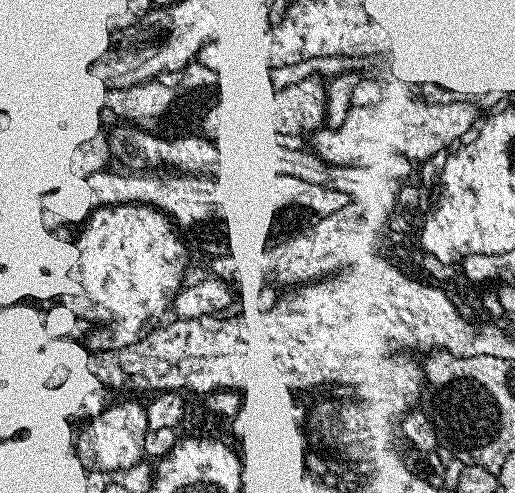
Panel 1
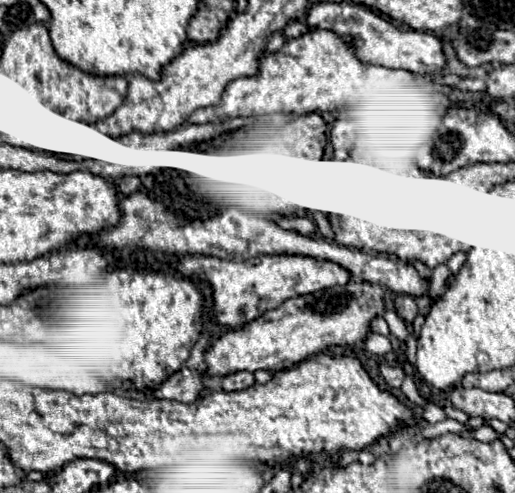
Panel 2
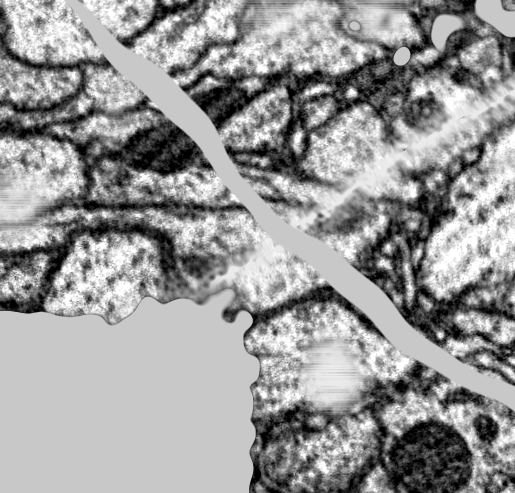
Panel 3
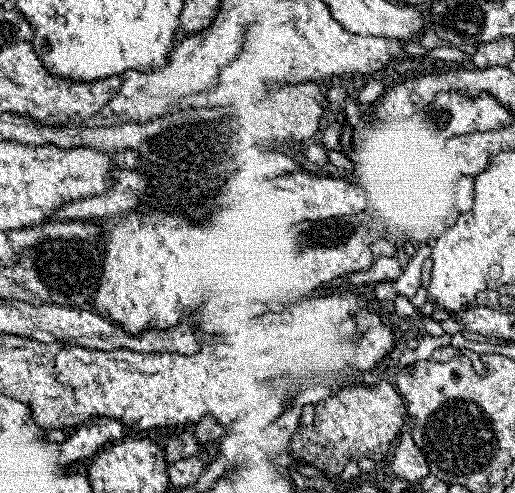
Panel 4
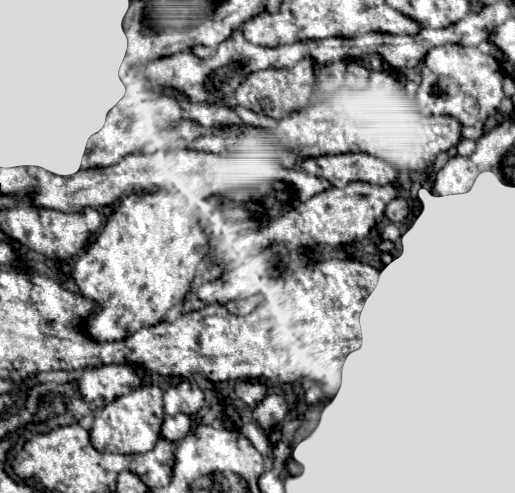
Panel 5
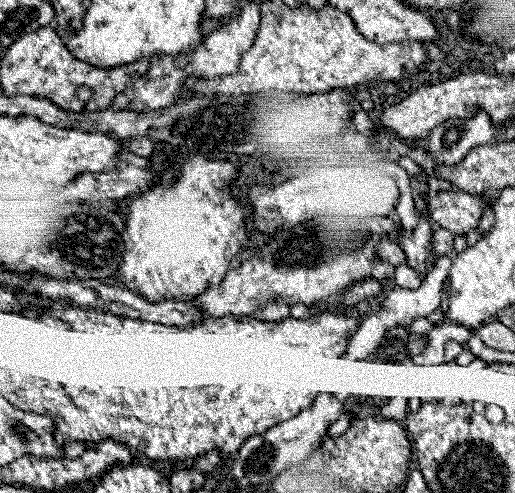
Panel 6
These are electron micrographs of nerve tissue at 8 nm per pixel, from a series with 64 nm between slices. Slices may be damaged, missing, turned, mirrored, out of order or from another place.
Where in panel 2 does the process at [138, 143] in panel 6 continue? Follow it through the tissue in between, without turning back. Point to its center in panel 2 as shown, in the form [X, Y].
[127, 185]

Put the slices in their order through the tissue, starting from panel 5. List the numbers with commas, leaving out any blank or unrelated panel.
5, 1, 3, 2, 4, 6

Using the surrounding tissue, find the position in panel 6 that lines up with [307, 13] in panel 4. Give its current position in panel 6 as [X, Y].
[334, 26]

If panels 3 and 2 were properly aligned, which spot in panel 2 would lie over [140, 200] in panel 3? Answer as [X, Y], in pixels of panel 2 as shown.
[176, 241]

